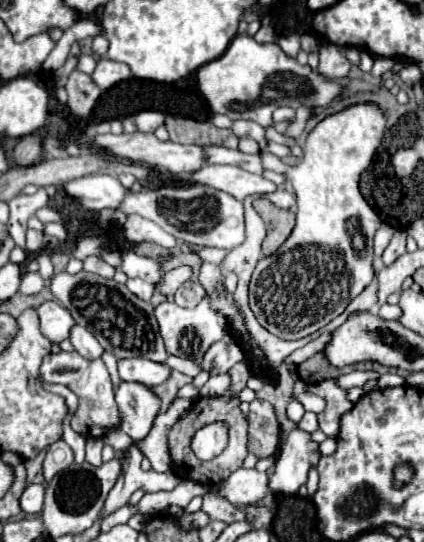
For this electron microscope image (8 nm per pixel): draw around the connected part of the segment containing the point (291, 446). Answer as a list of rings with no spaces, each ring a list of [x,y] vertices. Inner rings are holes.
[[[294,428],[280,446],[276,466],[270,470],[270,490],[274,494],[296,494],[308,480],[310,468],[320,460],[318,442],[300,428]]]

